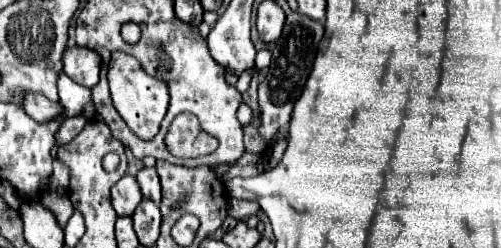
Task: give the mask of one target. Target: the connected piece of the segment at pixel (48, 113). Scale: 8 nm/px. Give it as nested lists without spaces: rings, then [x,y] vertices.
[[[25,94],[25,98],[23,98],[23,108],[25,108],[25,112],[33,118],[33,120],[37,120],[37,122],[41,122],[41,124],[45,124],[45,122],[51,122],[53,118],[61,118],[63,116],[63,106],[59,104],[59,102],[49,102],[45,96],[41,96],[41,94]]]

